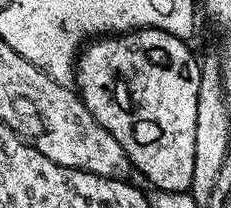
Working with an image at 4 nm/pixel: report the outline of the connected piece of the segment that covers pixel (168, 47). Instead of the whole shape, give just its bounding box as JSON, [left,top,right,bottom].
[74,28,201,192]

